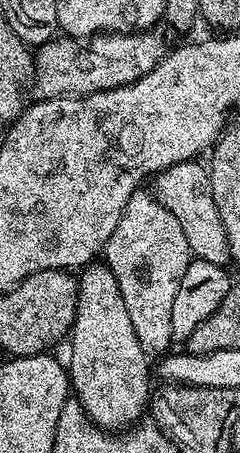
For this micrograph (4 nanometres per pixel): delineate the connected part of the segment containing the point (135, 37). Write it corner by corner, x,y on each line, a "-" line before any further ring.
156,29
131,33
97,33
87,42
80,37
53,37
47,43
39,44
35,52
31,90
37,100
42,100
118,89
146,77
146,73
150,73
150,69
154,69
154,65
158,65
165,54
164,39

